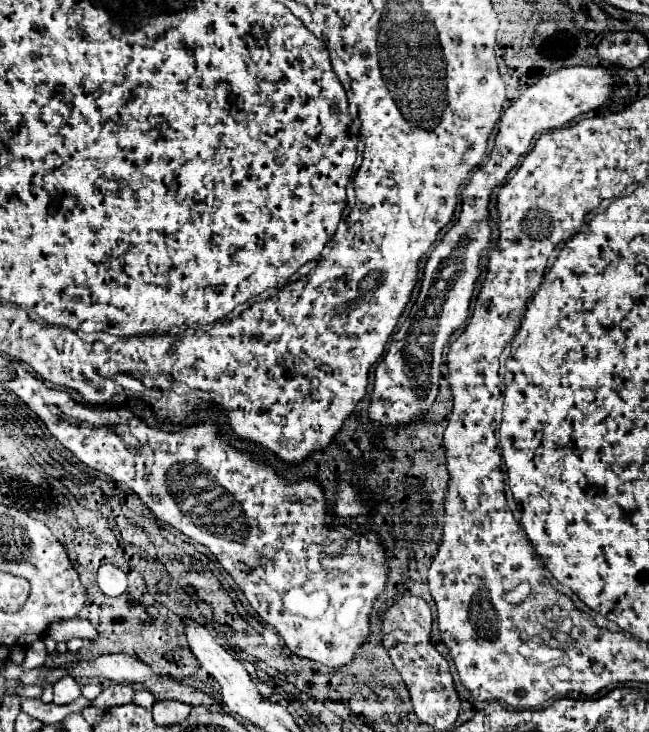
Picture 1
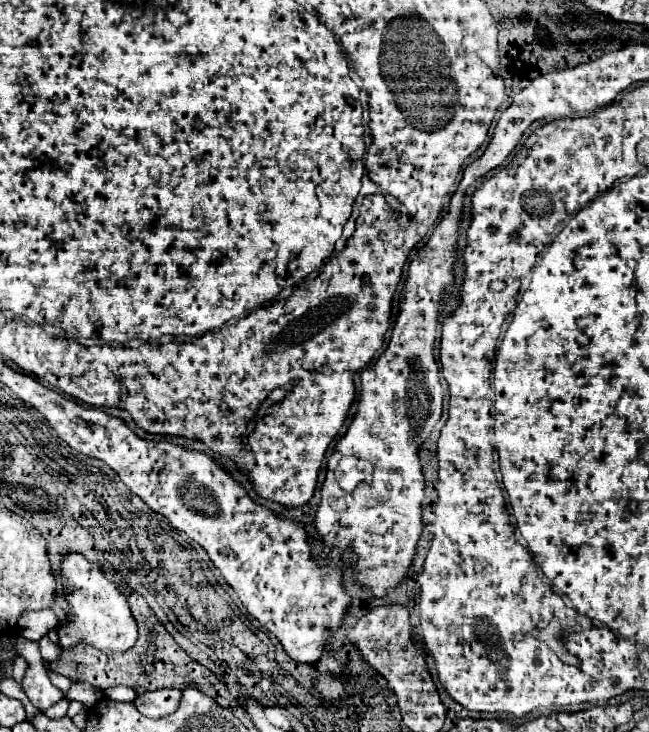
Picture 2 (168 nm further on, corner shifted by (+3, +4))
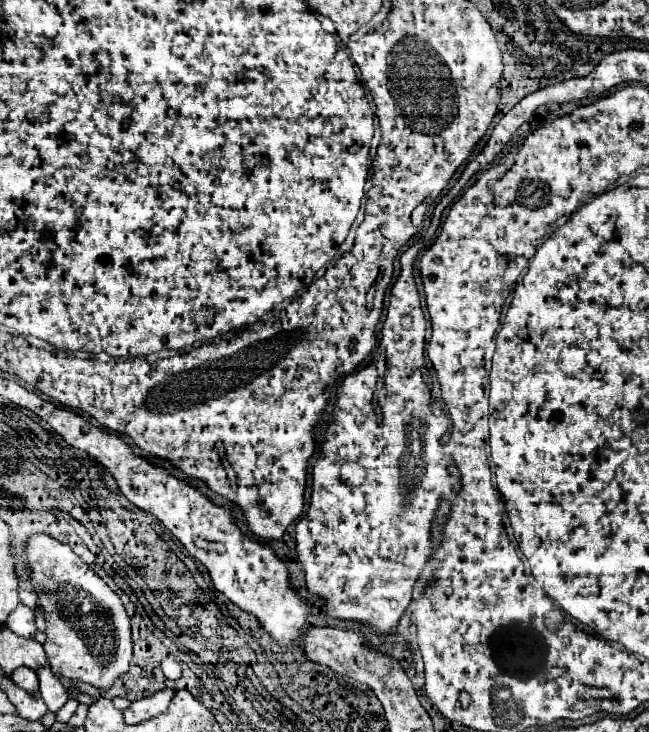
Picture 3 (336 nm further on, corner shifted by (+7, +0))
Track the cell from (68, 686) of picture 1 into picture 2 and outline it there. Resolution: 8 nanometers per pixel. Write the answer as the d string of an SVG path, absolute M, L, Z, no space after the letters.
M21 637L21 657L25 657L27 661L27 671L23 675L23 691L27 693L29 701L39 711L45 711L47 707L61 701L63 693L51 685L47 673L43 671L43 659L39 657L39 647L35 641Z

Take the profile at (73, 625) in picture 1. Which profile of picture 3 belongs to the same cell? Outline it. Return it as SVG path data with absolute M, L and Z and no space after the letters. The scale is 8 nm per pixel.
M19 605L11 611L11 615L7 617L7 629L11 629L13 633L21 635L21 637L31 637L35 633L35 619L33 619L33 611L25 605Z

